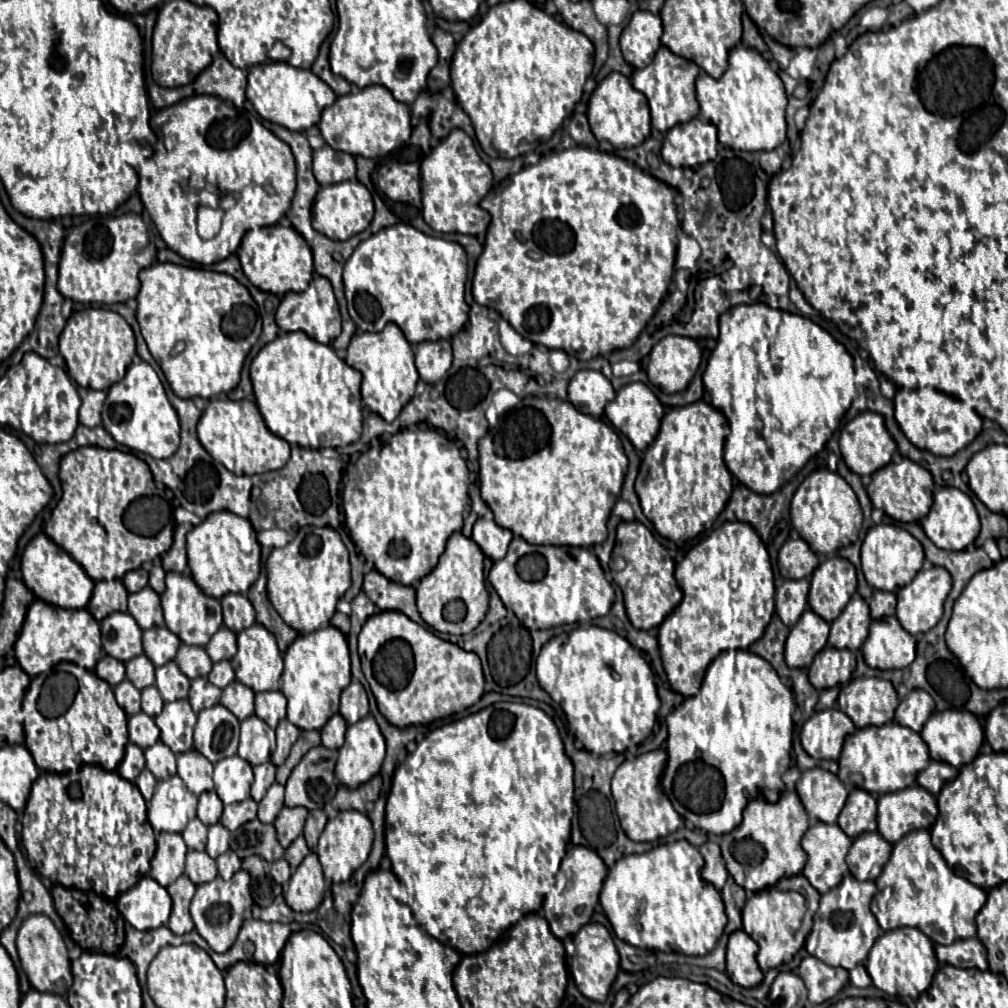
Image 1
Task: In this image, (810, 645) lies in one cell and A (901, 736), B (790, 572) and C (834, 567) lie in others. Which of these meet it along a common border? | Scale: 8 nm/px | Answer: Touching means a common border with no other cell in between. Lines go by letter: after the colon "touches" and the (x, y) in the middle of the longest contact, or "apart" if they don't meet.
A: apart
B: apart
C: touches (818, 615)

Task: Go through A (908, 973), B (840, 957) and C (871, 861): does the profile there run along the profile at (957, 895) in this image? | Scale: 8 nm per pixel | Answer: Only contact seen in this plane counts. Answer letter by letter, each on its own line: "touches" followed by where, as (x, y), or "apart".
A: touches (913, 927)
B: touches (872, 911)
C: touches (887, 860)

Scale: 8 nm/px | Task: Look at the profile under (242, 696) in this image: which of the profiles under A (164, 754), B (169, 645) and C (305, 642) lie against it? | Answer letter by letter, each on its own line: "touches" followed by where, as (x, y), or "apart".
A: apart
B: apart
C: apart

